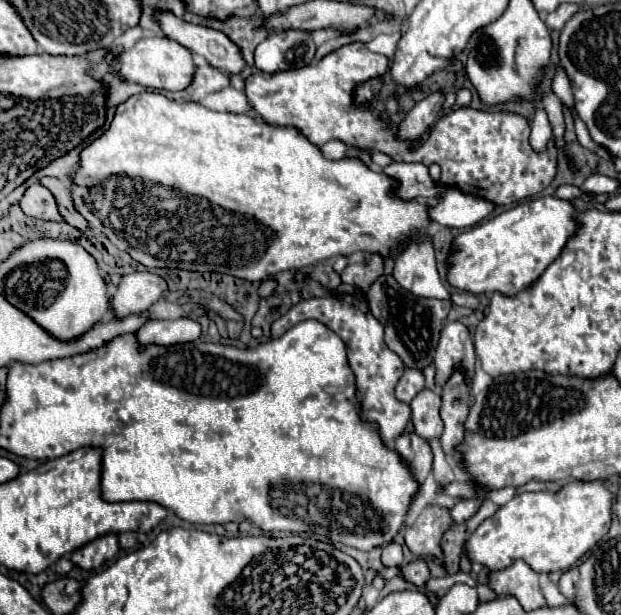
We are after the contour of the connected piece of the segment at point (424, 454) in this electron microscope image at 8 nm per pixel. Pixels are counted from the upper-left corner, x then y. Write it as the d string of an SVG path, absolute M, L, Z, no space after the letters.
M403 433L399 439L397 439L397 445L395 445L395 451L399 453L399 457L407 463L409 471L411 471L411 477L423 485L427 473L431 471L431 461L433 461L433 455L431 455L431 449L427 445L425 439L421 439L419 435L415 433Z

